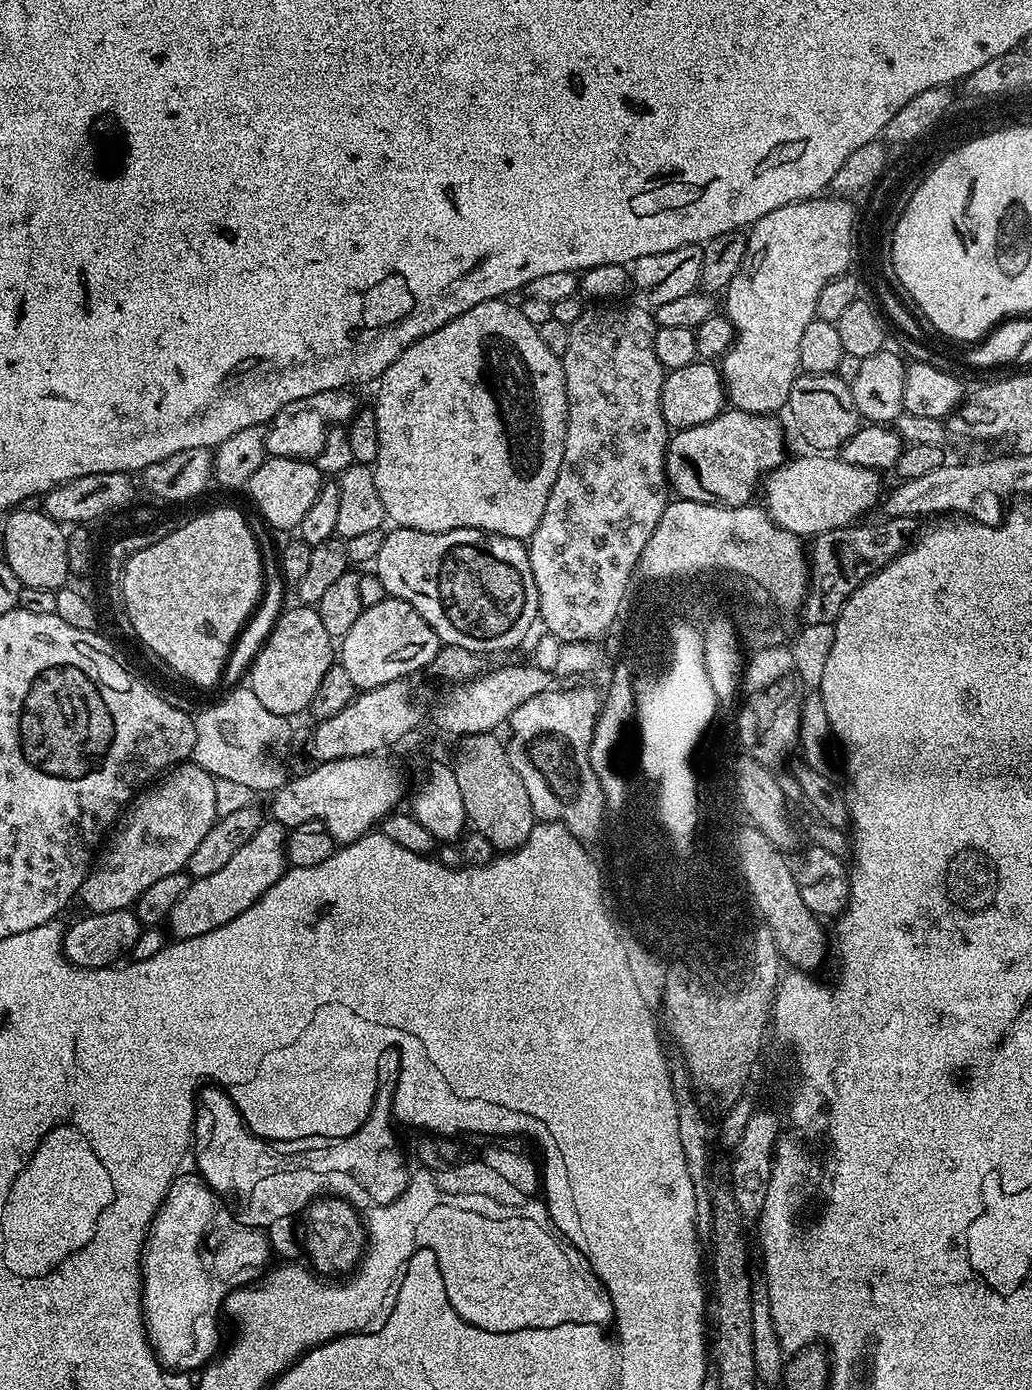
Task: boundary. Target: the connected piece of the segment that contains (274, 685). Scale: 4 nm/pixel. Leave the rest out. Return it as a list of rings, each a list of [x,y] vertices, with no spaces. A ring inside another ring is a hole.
[[[295,607],[289,612],[288,609],[281,611],[250,669],[250,687],[255,697],[267,710],[287,718],[294,718],[307,709],[326,670],[334,662],[334,638],[326,634],[326,626],[322,626],[315,607]]]

